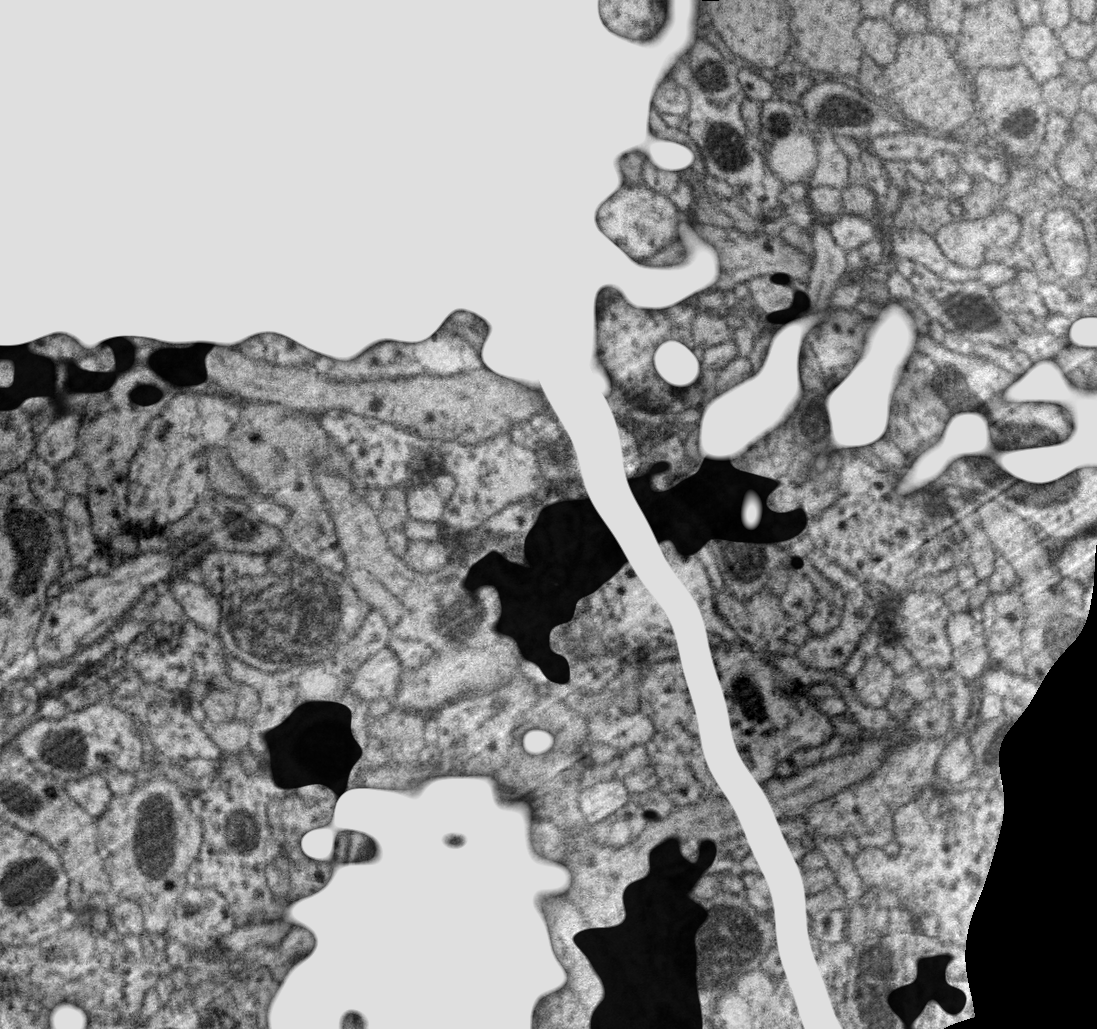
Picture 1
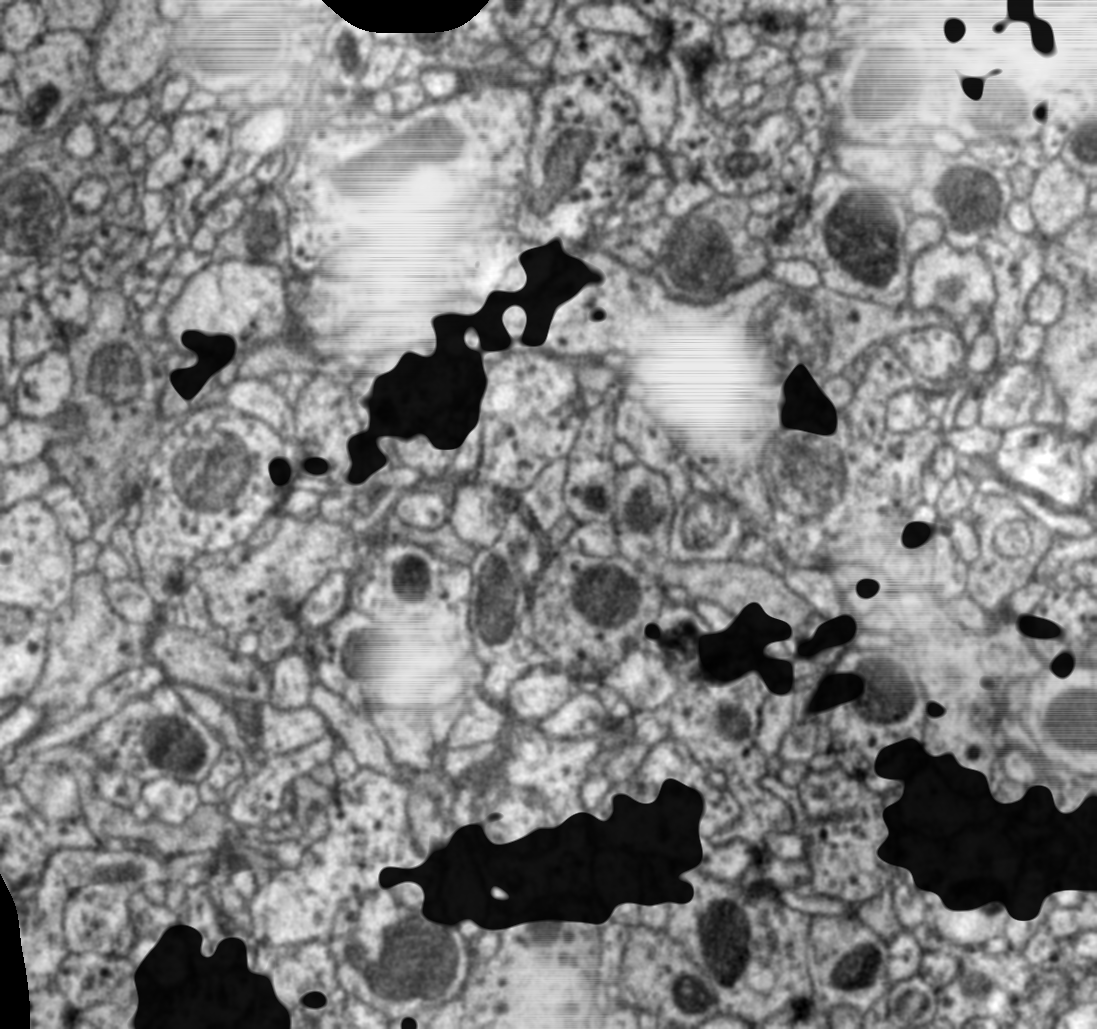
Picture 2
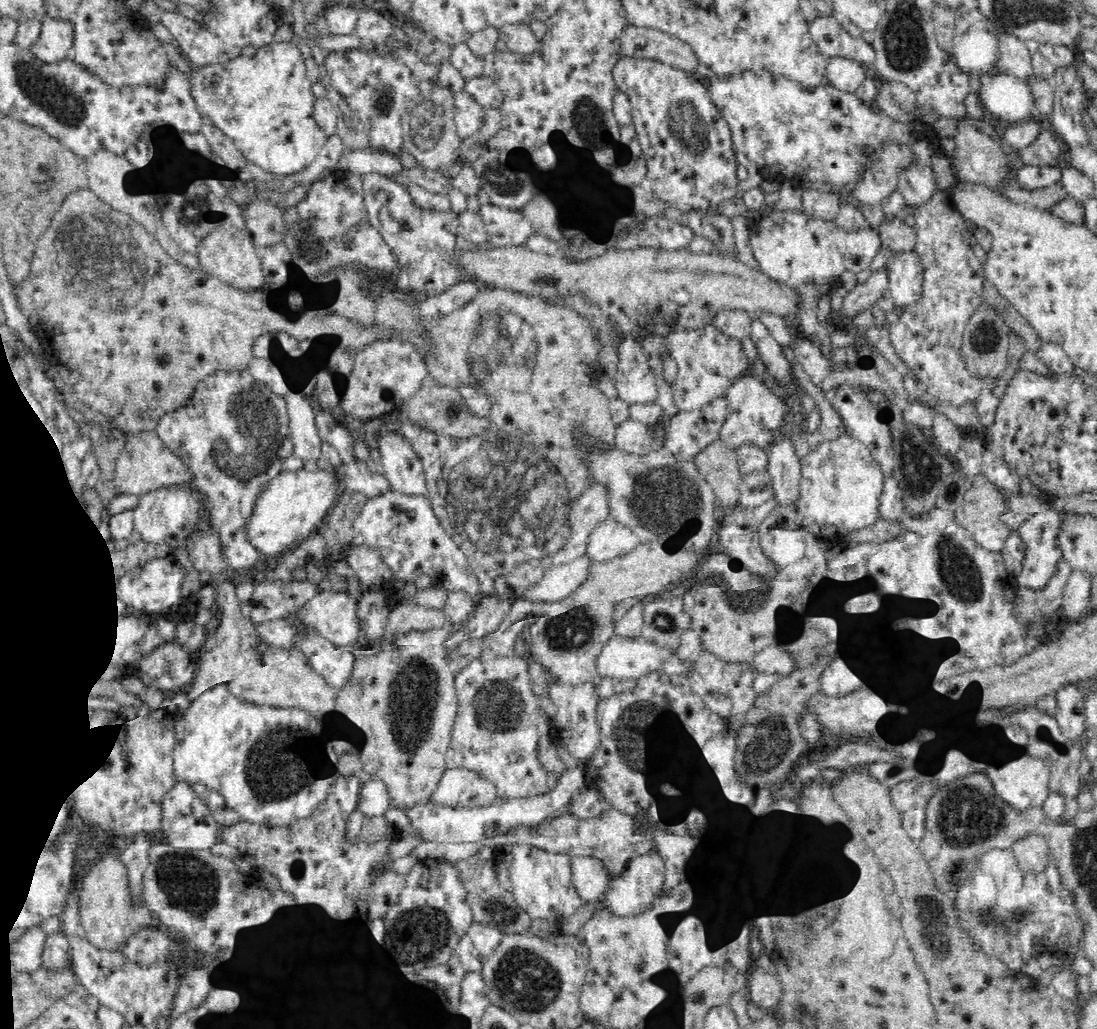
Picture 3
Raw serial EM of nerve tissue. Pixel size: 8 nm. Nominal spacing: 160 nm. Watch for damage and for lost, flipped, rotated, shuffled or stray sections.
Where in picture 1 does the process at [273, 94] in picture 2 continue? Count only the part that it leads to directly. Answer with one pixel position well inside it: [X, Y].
[833, 168]

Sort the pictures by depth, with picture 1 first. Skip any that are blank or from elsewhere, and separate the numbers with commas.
1, 3, 2

